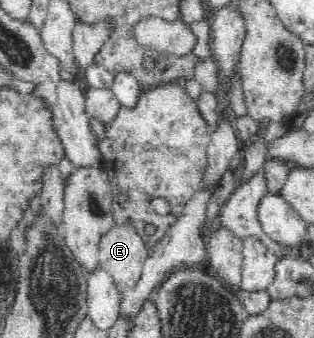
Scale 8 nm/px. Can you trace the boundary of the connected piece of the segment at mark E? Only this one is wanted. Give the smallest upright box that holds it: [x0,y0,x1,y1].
[98,224,148,292]

